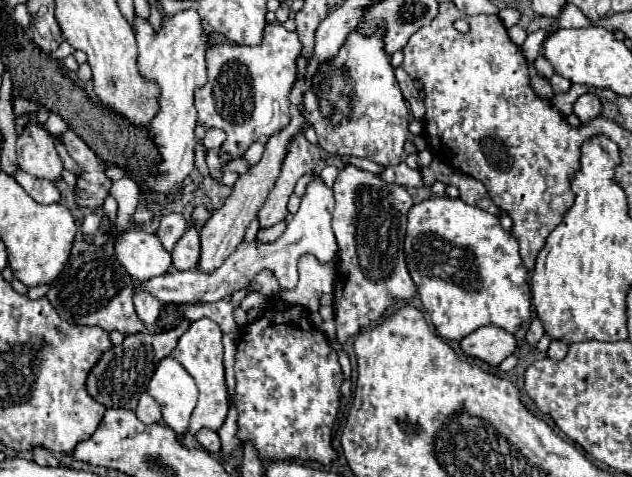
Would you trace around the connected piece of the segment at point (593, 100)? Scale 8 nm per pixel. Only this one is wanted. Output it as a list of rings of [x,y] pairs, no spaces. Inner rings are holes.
[[[592,93],[582,95],[576,103],[574,103],[574,113],[580,117],[582,123],[588,123],[590,119],[600,115],[600,101],[598,97],[594,97]]]

